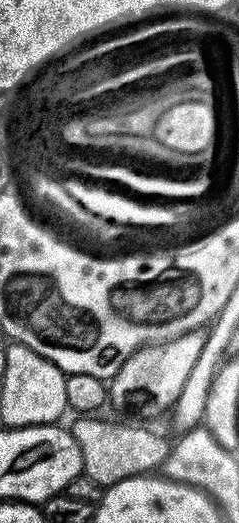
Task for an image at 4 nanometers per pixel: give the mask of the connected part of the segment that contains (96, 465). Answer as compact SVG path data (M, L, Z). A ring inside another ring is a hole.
M79 417L75 424L70 424L71 436L81 449L83 474L88 475L101 488L108 488L114 483L132 479L134 475L155 473L162 468L165 457L169 457L171 443L163 435L150 431L147 427L134 427L131 423L110 423L99 417Z

